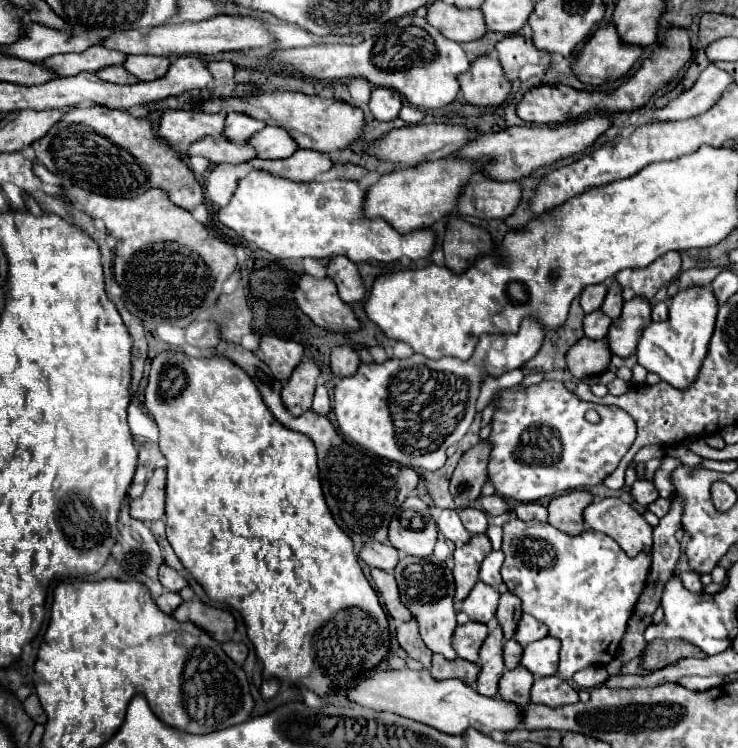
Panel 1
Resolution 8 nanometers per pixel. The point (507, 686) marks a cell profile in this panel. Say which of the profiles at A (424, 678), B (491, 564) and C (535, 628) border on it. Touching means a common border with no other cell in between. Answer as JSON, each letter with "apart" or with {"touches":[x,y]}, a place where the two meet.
{"A":{"touches":[511,702]},"B":"apart","C":"apart"}

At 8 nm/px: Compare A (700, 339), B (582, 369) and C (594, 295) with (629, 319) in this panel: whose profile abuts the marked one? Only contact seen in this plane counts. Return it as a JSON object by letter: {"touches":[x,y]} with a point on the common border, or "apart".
{"A":{"touches":[640,336]},"B":{"touches":[608,346]},"C":"apart"}

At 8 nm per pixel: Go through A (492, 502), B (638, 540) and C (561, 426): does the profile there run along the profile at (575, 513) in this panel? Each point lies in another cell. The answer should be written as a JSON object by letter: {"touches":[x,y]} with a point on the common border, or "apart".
{"A":"apart","B":{"touches":[584,510]},"C":{"touches":[569,491]}}

